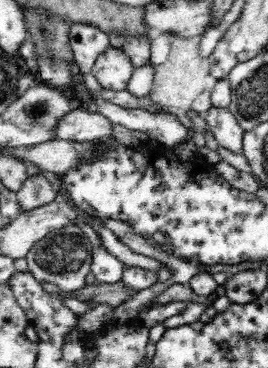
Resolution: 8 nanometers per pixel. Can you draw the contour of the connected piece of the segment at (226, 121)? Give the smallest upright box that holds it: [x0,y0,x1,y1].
[204,107,245,153]

